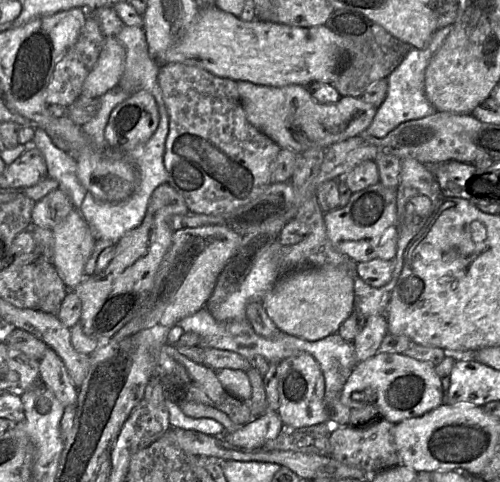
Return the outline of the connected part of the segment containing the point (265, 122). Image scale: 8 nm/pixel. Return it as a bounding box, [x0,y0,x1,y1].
[237,81,377,154]

